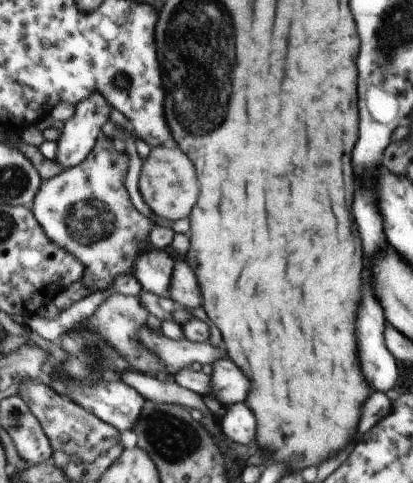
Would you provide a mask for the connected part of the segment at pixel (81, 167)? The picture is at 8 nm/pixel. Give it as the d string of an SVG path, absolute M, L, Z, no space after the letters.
M102 135L78 166L42 183L29 206L48 239L82 263L83 275L79 280L91 294L111 287L113 280L122 275L133 275L137 256L149 249L149 232L155 223L134 208L125 185L128 169L129 157L122 144Z

